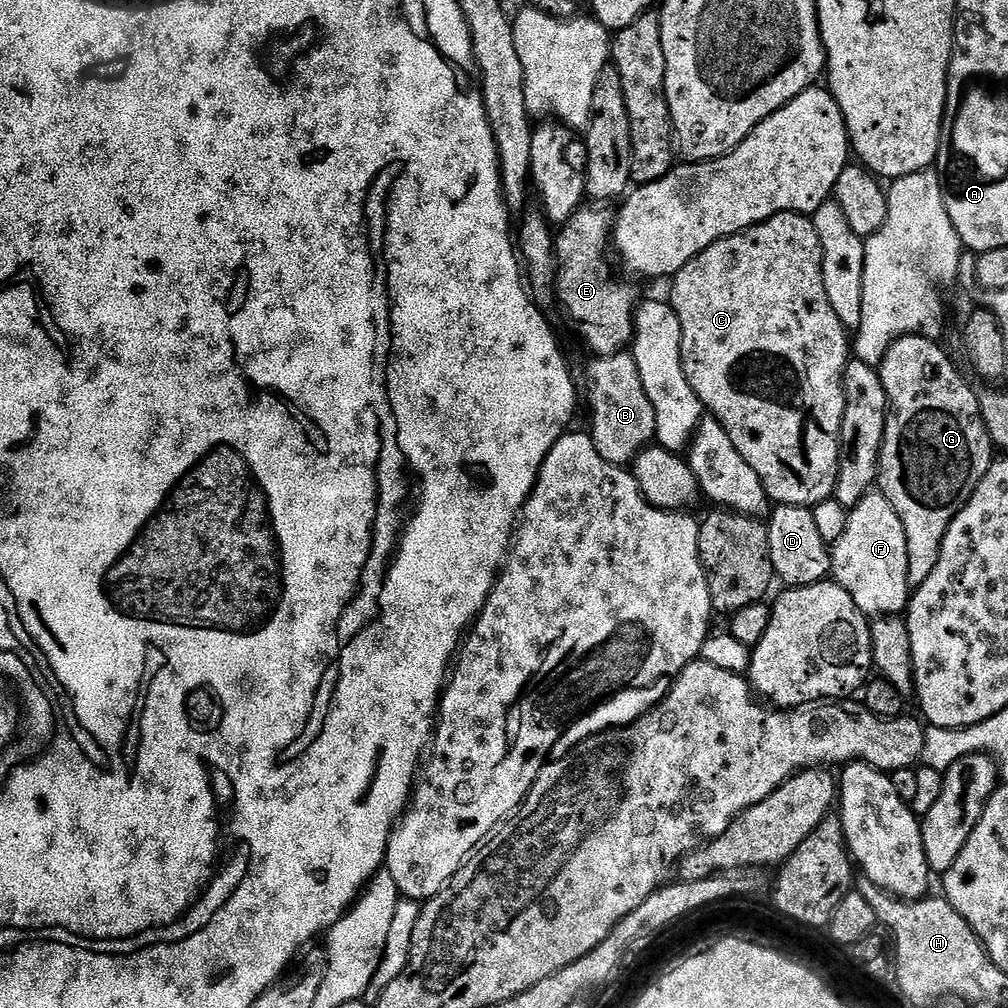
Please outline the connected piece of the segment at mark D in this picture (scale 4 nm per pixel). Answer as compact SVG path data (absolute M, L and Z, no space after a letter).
M776 504L767 517L768 549L775 579L784 583L785 589L801 588L811 584L821 584L829 579L832 571L830 545L822 542L822 533L814 523L811 508Z

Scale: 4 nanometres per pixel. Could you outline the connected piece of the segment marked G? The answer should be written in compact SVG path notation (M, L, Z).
M903 336L902 338L898 338L886 350L886 354L882 358L882 362L878 369L880 377L882 378L882 386L886 390L886 398L888 399L886 430L884 431L884 441L880 447L878 491L888 499L890 506L894 506L898 518L902 518L902 526L906 530L908 586L909 589L912 590L915 590L918 586L922 586L922 582L926 582L926 578L930 578L931 572L934 571L934 566L938 566L938 558L940 557L940 551L942 550L942 542L944 541L944 535L950 526L950 522L954 522L954 518L964 509L966 502L974 494L978 482L982 482L986 470L990 470L990 466L994 459L994 445L990 438L990 434L986 430L986 426L982 422L980 398L977 389L972 389L971 386L964 381L963 374L952 365L951 358L948 357L947 354L936 344L939 343L937 343L935 339L927 336Z

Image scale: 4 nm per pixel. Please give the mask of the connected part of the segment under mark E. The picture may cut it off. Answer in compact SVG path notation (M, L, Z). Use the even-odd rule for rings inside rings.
M581 206L573 216L566 221L562 227L559 229L558 235L554 240L554 247L556 249L556 299L558 301L559 307L564 307L564 312L569 316L570 319L576 323L576 328L580 331L580 336L585 340L586 343L589 344L590 347L596 351L595 355L597 357L602 356L613 356L614 354L618 354L619 352L625 351L632 343L632 333L636 327L636 310L638 307L638 299L636 300L636 288L632 284L627 284L624 280L615 280L612 277L612 272L608 269L608 260L604 257L604 251L609 251L610 248L610 233L614 228L614 216L610 211L607 212L607 207L604 206L592 206L596 208L588 208L588 206Z

